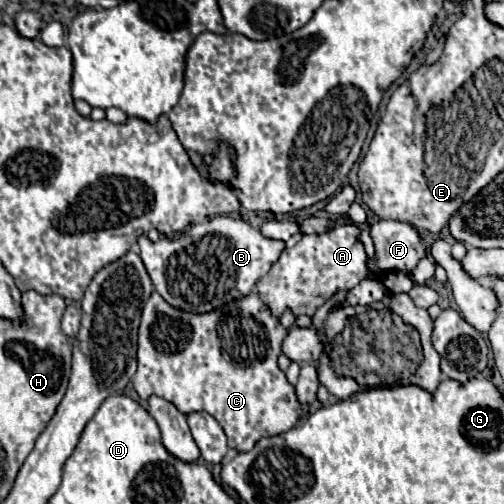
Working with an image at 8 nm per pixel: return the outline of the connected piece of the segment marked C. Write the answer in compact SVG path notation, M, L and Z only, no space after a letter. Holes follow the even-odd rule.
M152 291L142 309L142 323L138 333L138 371L132 377L132 383L142 399L148 399L150 395L164 397L166 401L172 401L184 415L192 411L210 413L222 425L230 449L250 451L258 439L286 433L288 429L296 427L302 417L296 391L286 381L286 375L276 363L278 355L282 353L282 341L286 335L288 329L282 327L278 317L268 313L268 307L260 301L260 297L256 297L254 291L240 301L232 301L232 305L224 305L224 309L212 309L212 313L188 313L176 309L168 305L160 293ZM222 323L224 335L228 335L228 355L222 351Z

